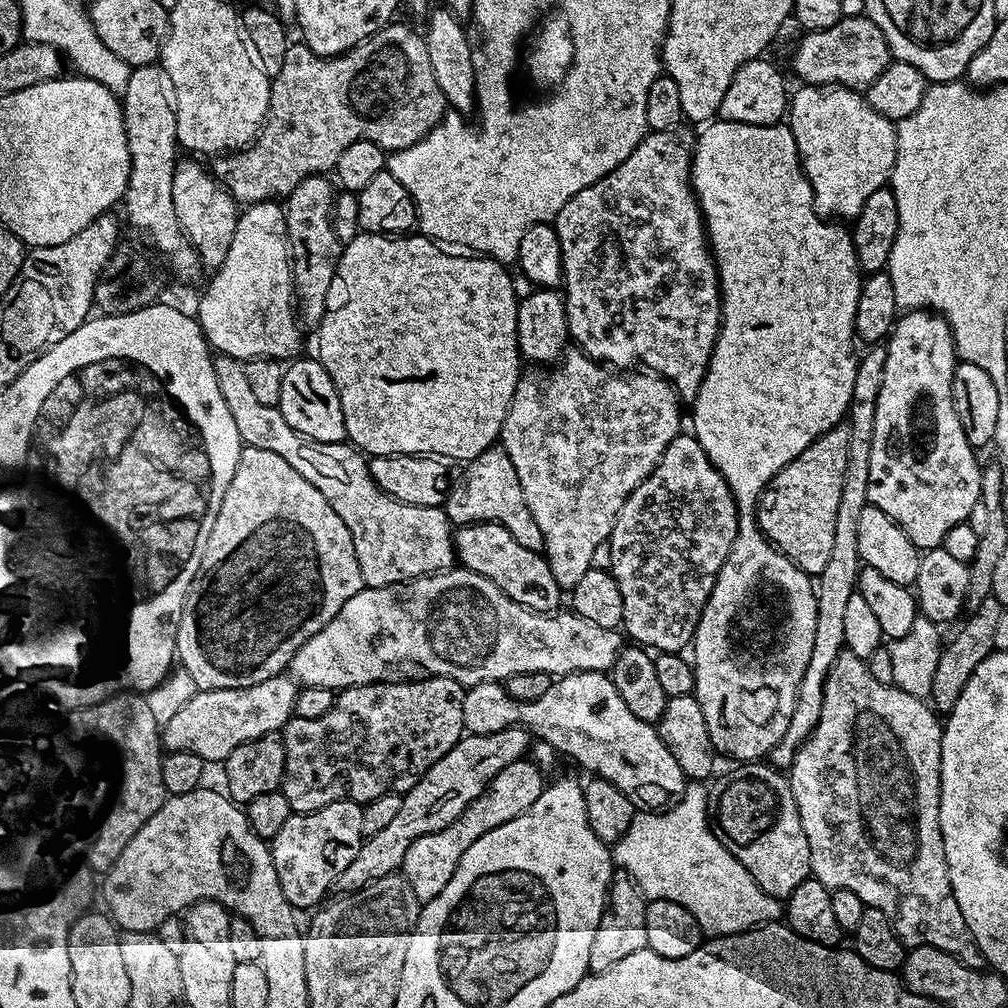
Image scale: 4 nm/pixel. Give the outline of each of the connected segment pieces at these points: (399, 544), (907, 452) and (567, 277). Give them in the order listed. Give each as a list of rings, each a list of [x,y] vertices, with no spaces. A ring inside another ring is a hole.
[[[216,354],[213,355],[212,365],[214,366],[214,374],[218,378],[218,390],[222,390],[222,398],[226,398],[226,407],[230,410],[230,415],[234,417],[234,426],[238,426],[238,434],[241,441],[247,446],[258,446],[258,450],[274,450],[274,454],[282,454],[282,458],[286,458],[286,462],[290,462],[290,466],[294,466],[294,470],[298,470],[298,474],[302,474],[302,478],[306,478],[306,482],[310,482],[310,486],[314,486],[320,491],[322,498],[326,498],[326,502],[330,502],[330,506],[334,506],[334,514],[338,514],[338,518],[342,518],[342,522],[346,522],[346,526],[350,530],[350,538],[354,542],[354,550],[358,554],[358,566],[362,570],[362,578],[367,587],[381,588],[387,584],[400,584],[403,580],[412,580],[415,576],[431,576],[433,572],[442,572],[453,567],[454,528],[447,514],[445,514],[443,507],[410,506],[406,502],[398,502],[394,498],[390,498],[390,494],[383,492],[374,482],[368,470],[368,460],[351,443],[323,444],[322,442],[314,442],[310,438],[298,434],[298,430],[294,430],[294,426],[290,426],[290,422],[286,422],[286,418],[282,418],[279,407],[262,406],[262,402],[258,402],[258,397],[250,390],[246,379],[246,370],[241,361],[235,360],[232,356]]]
[[[908,310],[892,325],[892,331],[886,340],[886,347],[888,353],[882,370],[882,386],[878,392],[876,409],[874,410],[874,438],[870,446],[870,474],[866,486],[868,503],[871,507],[882,510],[882,514],[886,514],[892,519],[906,534],[906,538],[910,538],[914,547],[921,550],[938,548],[943,545],[946,534],[950,534],[950,530],[954,530],[954,526],[965,523],[974,510],[974,506],[980,503],[982,464],[976,461],[977,453],[962,430],[962,422],[958,418],[958,410],[954,406],[954,398],[952,397],[952,383],[958,363],[956,345],[952,342],[952,330],[948,327],[948,322],[943,316],[932,310]]]
[[[685,130],[671,132],[649,131],[641,139],[640,145],[633,148],[629,156],[624,157],[616,169],[607,172],[598,182],[578,190],[562,210],[558,210],[554,227],[561,246],[562,295],[564,309],[568,315],[568,334],[573,341],[580,343],[580,348],[592,360],[609,360],[612,364],[632,364],[641,360],[645,369],[667,378],[674,385],[677,393],[685,401],[695,401],[696,392],[708,373],[708,363],[712,357],[712,347],[716,345],[716,336],[720,333],[720,287],[716,274],[716,266],[706,239],[706,229],[696,202],[696,194],[692,191],[690,173],[692,170],[692,154],[694,151],[693,133]]]

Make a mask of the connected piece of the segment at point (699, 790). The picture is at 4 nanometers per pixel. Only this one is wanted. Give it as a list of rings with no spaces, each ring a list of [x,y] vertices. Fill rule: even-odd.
[[[689,783],[684,789],[683,798],[667,810],[637,811],[630,830],[611,845],[610,851],[615,867],[627,873],[648,900],[678,902],[678,906],[694,914],[701,933],[709,937],[736,936],[739,932],[749,932],[752,928],[781,919],[781,901],[760,889],[758,882],[750,878],[746,866],[742,866],[742,862],[738,862],[738,858],[726,850],[726,846],[710,827],[710,792],[703,783]]]

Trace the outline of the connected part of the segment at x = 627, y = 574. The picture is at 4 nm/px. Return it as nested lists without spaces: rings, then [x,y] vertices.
[[[681,434],[676,436],[674,442],[670,442],[670,446],[666,446],[658,467],[626,498],[626,502],[616,519],[616,525],[612,531],[610,541],[612,545],[612,567],[610,571],[618,582],[618,590],[622,590],[622,606],[624,607],[624,623],[622,628],[625,633],[628,631],[636,639],[633,641],[637,645],[643,646],[648,650],[656,648],[655,651],[657,653],[674,652],[677,654],[683,653],[691,645],[692,637],[695,636],[696,627],[700,621],[700,615],[708,601],[710,590],[714,586],[716,576],[720,572],[720,567],[726,562],[726,558],[732,549],[738,524],[739,517],[736,499],[732,497],[732,491],[728,483],[724,481],[724,475],[712,465],[706,450],[702,450],[702,446],[696,440],[695,435]]]

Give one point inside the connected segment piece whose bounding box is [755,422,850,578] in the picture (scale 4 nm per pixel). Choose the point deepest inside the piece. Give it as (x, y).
(796, 511)

